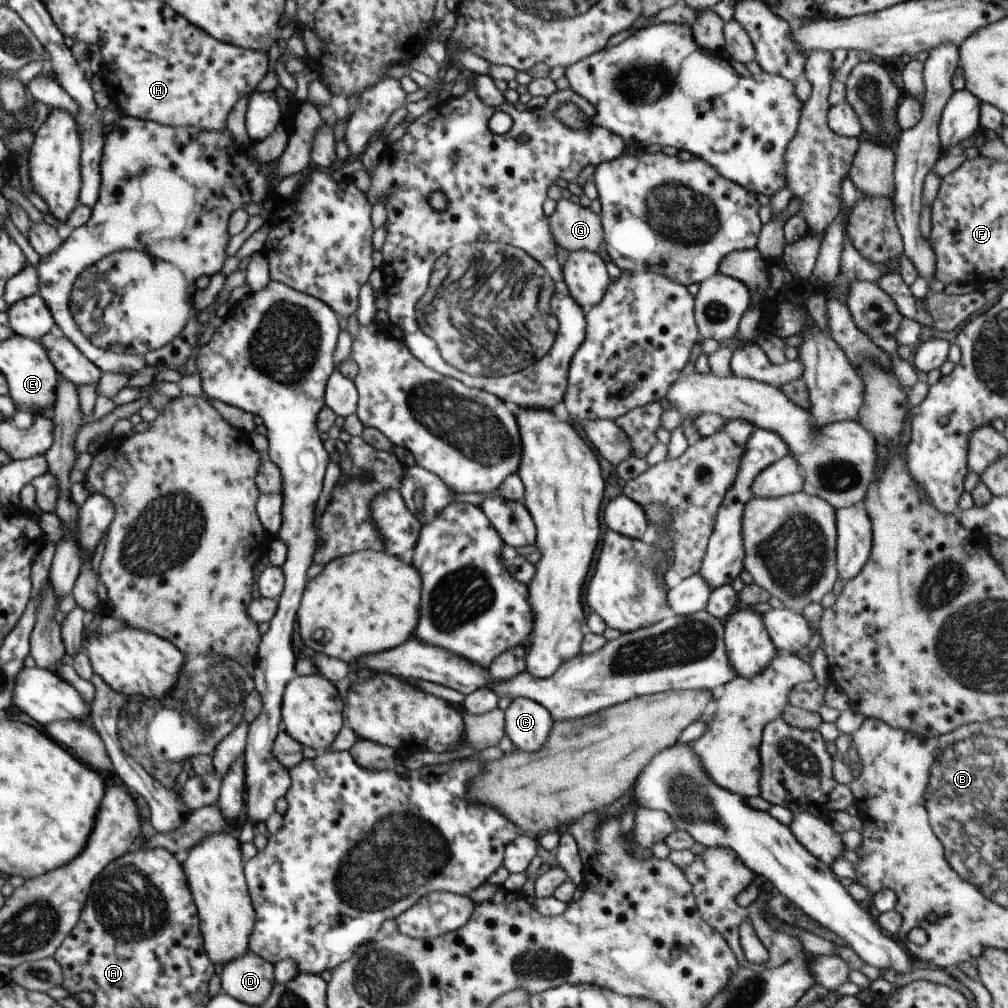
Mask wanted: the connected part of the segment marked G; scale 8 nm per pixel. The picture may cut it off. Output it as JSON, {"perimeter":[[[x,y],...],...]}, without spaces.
{"perimeter":[[[562,197],[549,216],[549,225],[554,240],[566,252],[599,254],[604,240],[601,215],[594,213],[590,207],[583,207],[576,199]]]}

